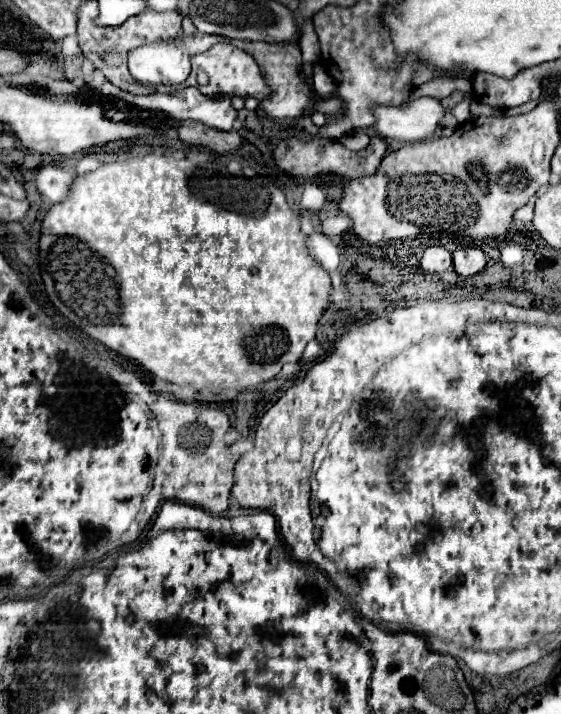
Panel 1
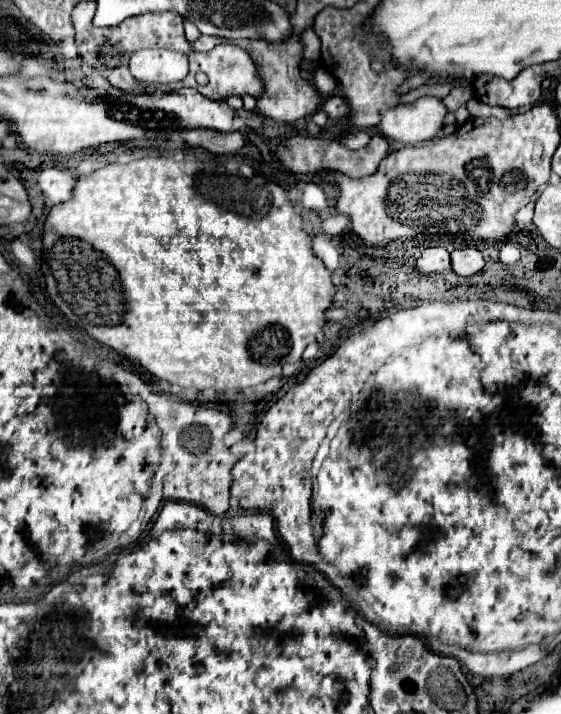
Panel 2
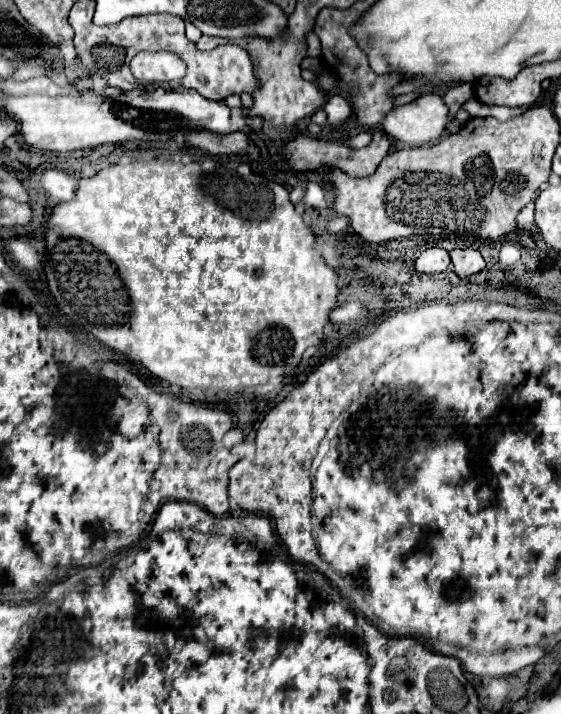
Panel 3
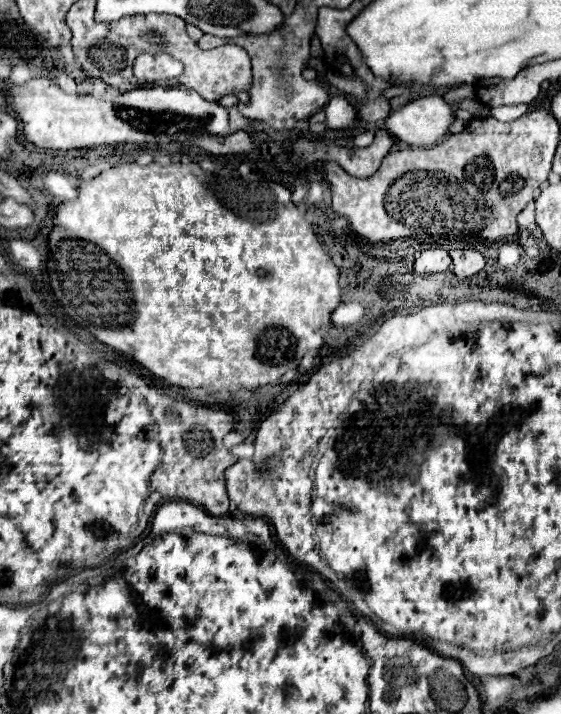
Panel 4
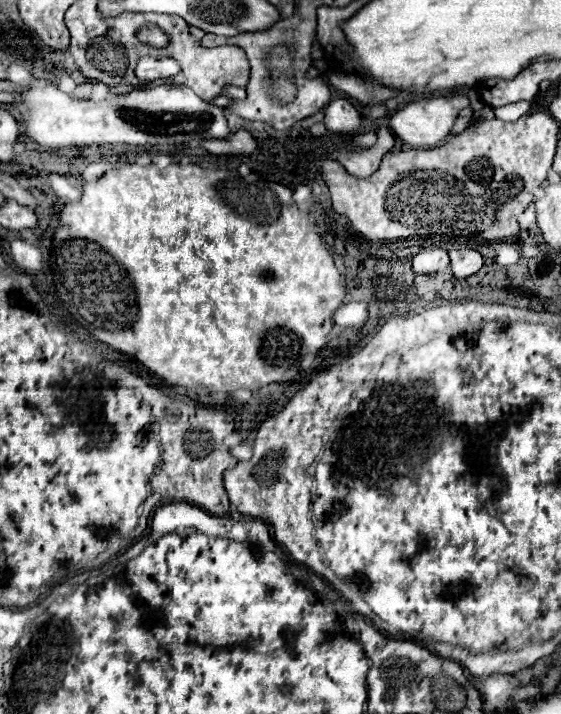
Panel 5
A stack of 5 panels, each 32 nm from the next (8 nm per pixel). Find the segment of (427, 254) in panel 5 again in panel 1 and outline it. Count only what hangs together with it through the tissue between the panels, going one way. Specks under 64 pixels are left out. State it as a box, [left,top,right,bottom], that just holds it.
[420,248,452,272]

